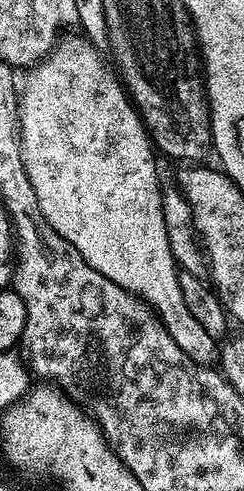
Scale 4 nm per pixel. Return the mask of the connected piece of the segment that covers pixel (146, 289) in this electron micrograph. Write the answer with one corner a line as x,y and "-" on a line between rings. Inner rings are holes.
78,38
65,43
63,41
48,58
31,67
27,71
28,79
25,82
23,79
22,93
18,98
20,103
20,147
24,153
24,163
28,169
30,182
34,184
34,190
38,192
38,200
42,204
42,216
46,216
46,220
54,228
54,232
58,232
58,236
62,236
67,242
74,244
74,248
78,248
82,260
86,260
86,264
90,264
90,268
94,268
94,272
102,272
102,276
106,276
106,280
114,280
114,284
118,284
118,288
130,292
134,297
152,307
156,317
166,328
166,332
170,332
170,340
174,340
174,344
178,344
178,348
182,348
182,352
186,352
186,356
190,356
190,360
194,360
199,366
212,366
218,358
217,339
212,338
210,332
206,332
206,328
202,328
202,324
198,324
198,320
194,320
190,308
186,308
186,300
182,300
178,264
170,252
170,240
166,240
166,216
162,216
161,183
156,182
156,156
158,157
158,154
154,149
150,131
145,126
139,109
134,105
125,83
120,78
116,79
117,71
115,69
112,71
104,63
105,55
87,39

